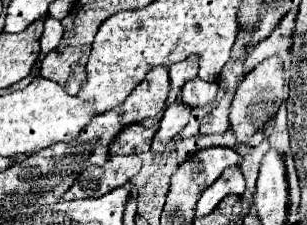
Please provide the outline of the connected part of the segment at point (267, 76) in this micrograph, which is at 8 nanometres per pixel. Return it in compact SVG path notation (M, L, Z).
M277 58L265 60L239 82L231 108L229 108L229 124L237 136L237 142L247 144L247 140L277 114L281 100L283 100L283 84L285 84L283 68L281 68L281 60Z

